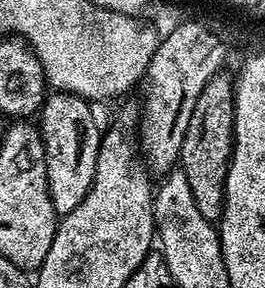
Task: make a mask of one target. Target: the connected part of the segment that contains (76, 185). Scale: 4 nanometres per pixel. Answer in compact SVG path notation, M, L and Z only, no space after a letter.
M52 91L45 96L44 105L38 114L48 190L56 212L60 215L74 211L74 207L86 199L96 174L102 129L96 126L96 117L91 108L93 106L80 95Z

